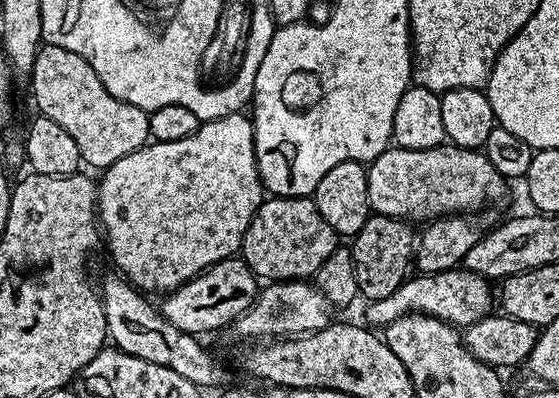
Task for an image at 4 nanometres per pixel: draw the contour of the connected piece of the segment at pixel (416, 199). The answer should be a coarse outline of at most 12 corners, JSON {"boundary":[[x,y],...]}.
{"boundary":[[395,146],[367,166],[386,218],[479,212],[505,179],[486,153]]}

